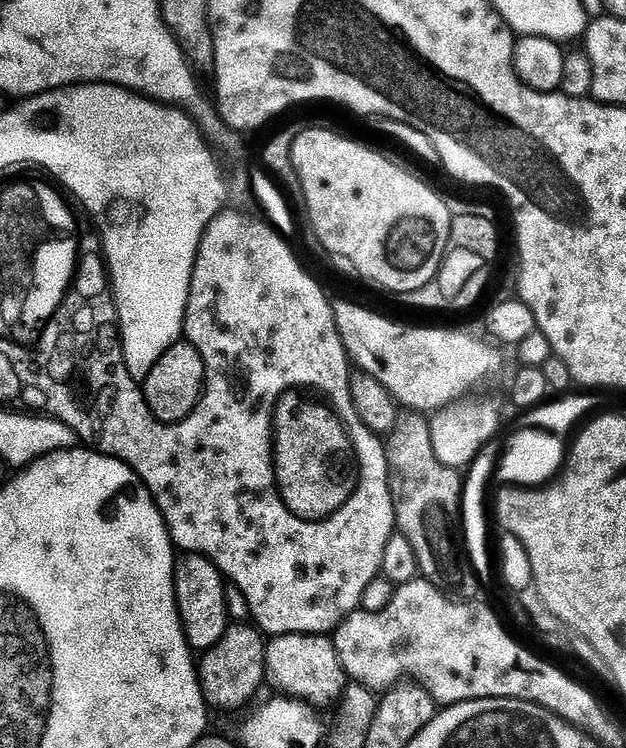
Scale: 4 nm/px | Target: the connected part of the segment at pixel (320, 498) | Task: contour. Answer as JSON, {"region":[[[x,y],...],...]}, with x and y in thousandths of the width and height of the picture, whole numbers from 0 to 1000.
{"region":[[[468,521],[447,531],[441,537],[438,547],[438,624],[441,627],[441,651],[447,655],[447,664],[452,666],[455,676],[458,676],[470,689],[484,695],[521,695],[526,690],[532,690],[540,682],[546,682],[546,676],[553,676],[553,671],[562,664],[564,648],[561,646],[550,647],[550,642],[543,636],[537,636],[543,631],[543,624],[550,620],[550,608],[564,603],[562,590],[559,587],[558,574],[548,561],[522,539],[503,540],[498,535],[490,535],[486,529],[478,529],[478,523]]]}

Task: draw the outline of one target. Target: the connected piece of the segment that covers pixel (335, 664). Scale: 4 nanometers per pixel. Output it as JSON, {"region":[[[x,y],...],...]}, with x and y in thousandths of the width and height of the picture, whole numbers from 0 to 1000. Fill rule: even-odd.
{"region":[[[522,849],[508,850],[444,850],[427,857],[422,873],[422,902],[427,918],[442,920],[446,929],[465,933],[484,941],[494,941],[505,949],[514,949],[522,941],[535,943],[548,932],[553,918],[550,892],[537,873],[535,860]]]}

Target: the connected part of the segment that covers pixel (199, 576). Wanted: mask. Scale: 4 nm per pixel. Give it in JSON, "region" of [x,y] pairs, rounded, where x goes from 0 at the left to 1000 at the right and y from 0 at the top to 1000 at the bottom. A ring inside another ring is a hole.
{"region":[[[315,738],[289,742],[281,751],[281,809],[288,817],[288,830],[300,854],[300,865],[308,869],[331,869],[355,853],[363,842],[367,825],[361,805],[361,771],[339,749]]]}

